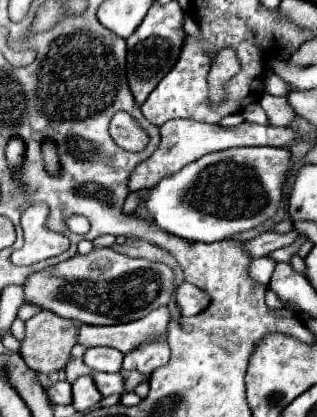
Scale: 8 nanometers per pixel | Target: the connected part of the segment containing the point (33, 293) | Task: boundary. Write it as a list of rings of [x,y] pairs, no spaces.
[[[96,248],[86,256],[76,254],[76,258],[30,274],[22,288],[26,304],[36,304],[42,310],[82,324],[106,326],[134,322],[154,308],[166,306],[176,286],[172,270],[166,270],[164,264],[136,260],[112,248]]]

